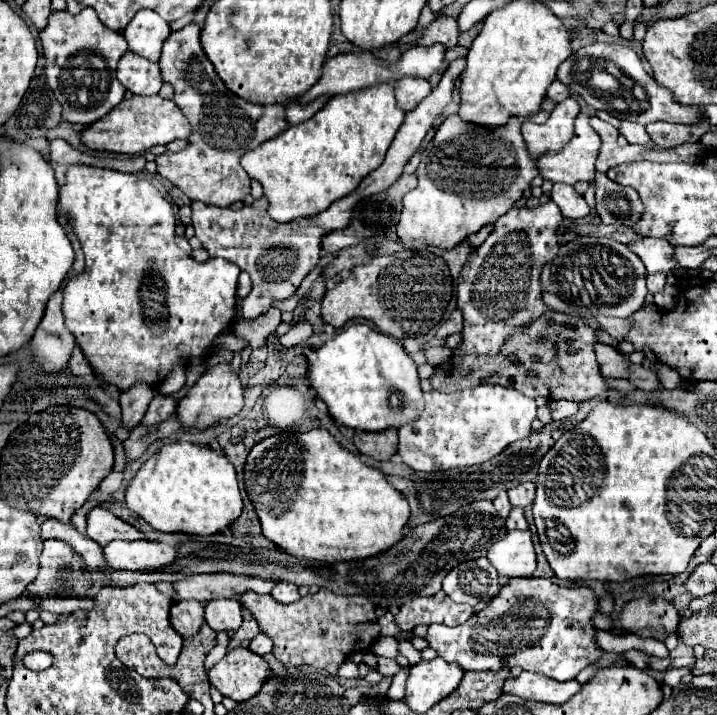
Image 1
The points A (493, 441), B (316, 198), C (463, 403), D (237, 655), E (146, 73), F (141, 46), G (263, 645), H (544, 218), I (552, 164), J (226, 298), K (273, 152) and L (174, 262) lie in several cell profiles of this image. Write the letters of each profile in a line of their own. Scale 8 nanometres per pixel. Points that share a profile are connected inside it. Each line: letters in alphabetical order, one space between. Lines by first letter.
A C
B K
D
E
F
G
H
I
J L

